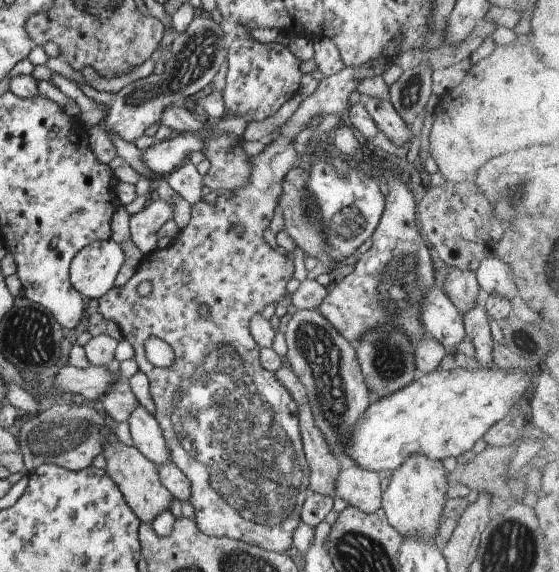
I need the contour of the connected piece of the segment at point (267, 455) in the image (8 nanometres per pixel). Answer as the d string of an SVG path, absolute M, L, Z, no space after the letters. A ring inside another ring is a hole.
M398 37L392 39L392 41L388 41L388 43L382 47L382 53L380 53L376 59L372 59L372 61L368 61L368 63L364 63L364 65L344 66L344 69L340 69L336 75L330 75L330 77L320 79L318 85L316 85L316 89L309 95L302 97L302 101L296 111L290 115L286 123L278 128L278 137L271 143L266 142L267 146L264 147L256 157L252 156L252 161L250 161L250 165L252 165L252 169L250 169L250 179L244 187L240 187L240 189L236 189L236 191L232 193L218 192L218 197L215 197L212 203L208 203L202 198L196 201L196 203L192 203L192 205L190 205L188 223L179 230L178 235L171 240L166 247L162 249L157 247L154 251L143 256L134 275L132 275L122 287L112 287L102 297L97 299L98 313L100 313L104 319L110 319L116 323L122 338L126 339L133 347L133 359L136 362L137 369L142 371L148 378L149 392L154 405L154 419L162 431L172 463L178 467L188 478L188 481L190 481L190 499L188 499L188 501L192 509L194 509L194 523L204 535L216 538L226 536L236 541L243 541L244 543L261 547L264 550L281 554L285 554L285 551L292 547L292 533L301 520L299 511L303 499L307 496L307 485L309 481L309 469L303 455L296 417L299 406L294 403L288 391L282 387L282 384L275 378L275 375L260 365L259 347L254 343L254 339L252 339L252 336L249 334L248 324L250 317L256 315L256 313L260 313L265 305L282 302L282 298L290 290L287 282L292 279L293 265L292 257L288 257L286 253L280 249L277 251L272 249L262 238L262 233L264 233L264 229L268 227L268 223L270 223L273 216L273 211L277 207L280 193L282 193L282 180L284 179L284 175L298 162L298 147L292 143L294 135L313 123L312 117L314 116L344 116L346 107L349 107L348 95L356 90L356 85L360 83L360 79L368 79L368 77L374 77L374 75L381 75L388 65L393 63L394 57L400 50L399 42L400 39L398 39ZM234 225L240 225L240 227L242 227L242 233L240 233L238 237L234 237L234 235L230 233L230 229L232 229ZM142 281L148 281L151 284L151 291L145 296L139 296L136 292L136 287ZM200 305L206 305L206 309L208 309L208 317L204 317L204 319L200 317L200 313L198 313L198 307L200 307ZM148 337L157 337L172 349L174 363L172 363L170 367L154 367L154 365L146 359L146 355L144 355L144 341L146 341Z

